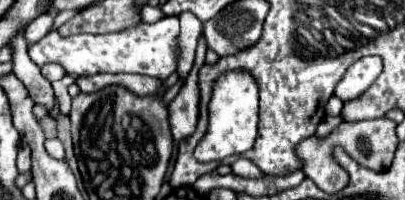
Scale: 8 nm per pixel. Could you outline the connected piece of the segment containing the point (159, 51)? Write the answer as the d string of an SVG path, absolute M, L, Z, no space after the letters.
M166 16L154 24L140 22L130 30L114 34L76 34L72 38L60 36L58 32L46 34L40 42L30 46L30 58L42 67L46 62L60 62L68 74L76 78L94 76L94 74L144 74L158 80L166 80L178 68L179 18Z

